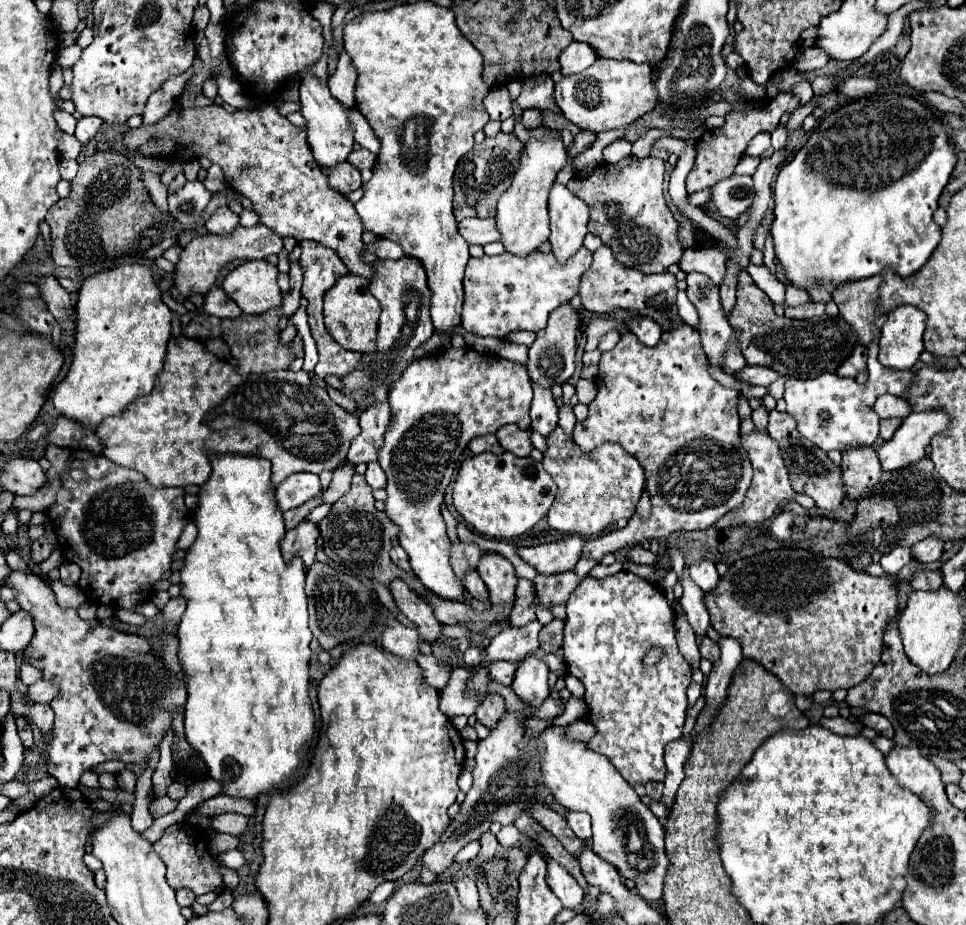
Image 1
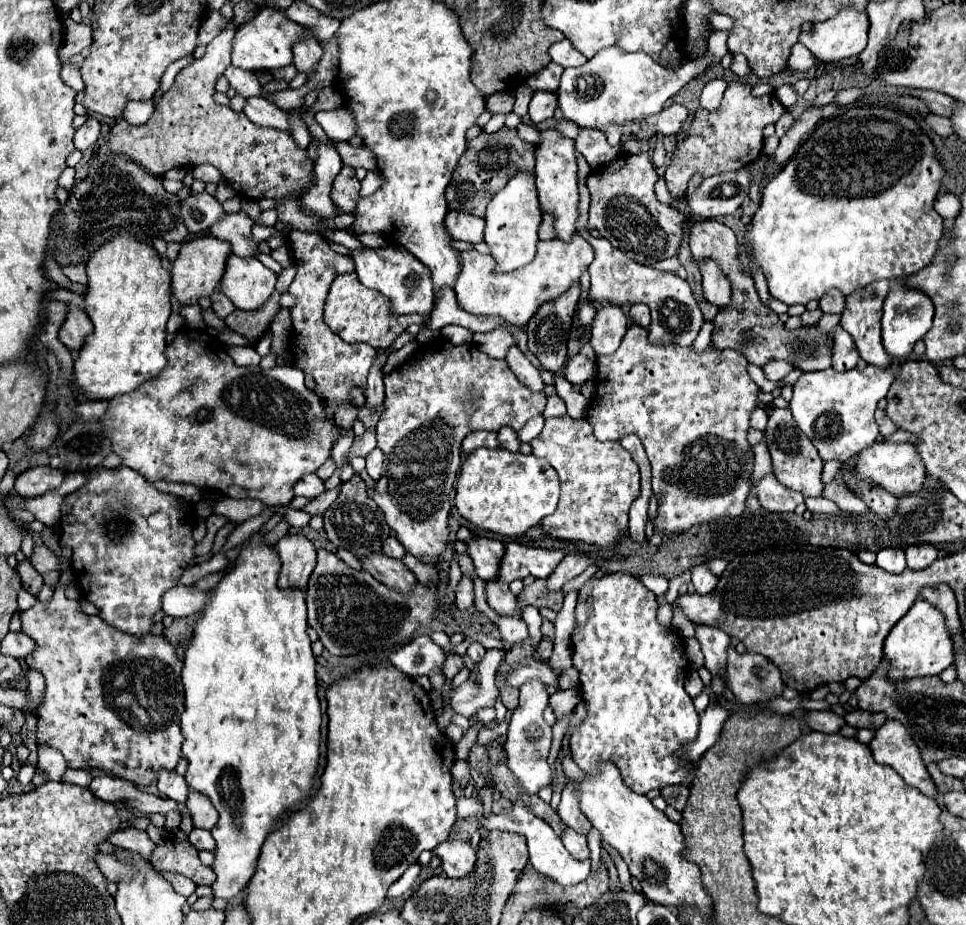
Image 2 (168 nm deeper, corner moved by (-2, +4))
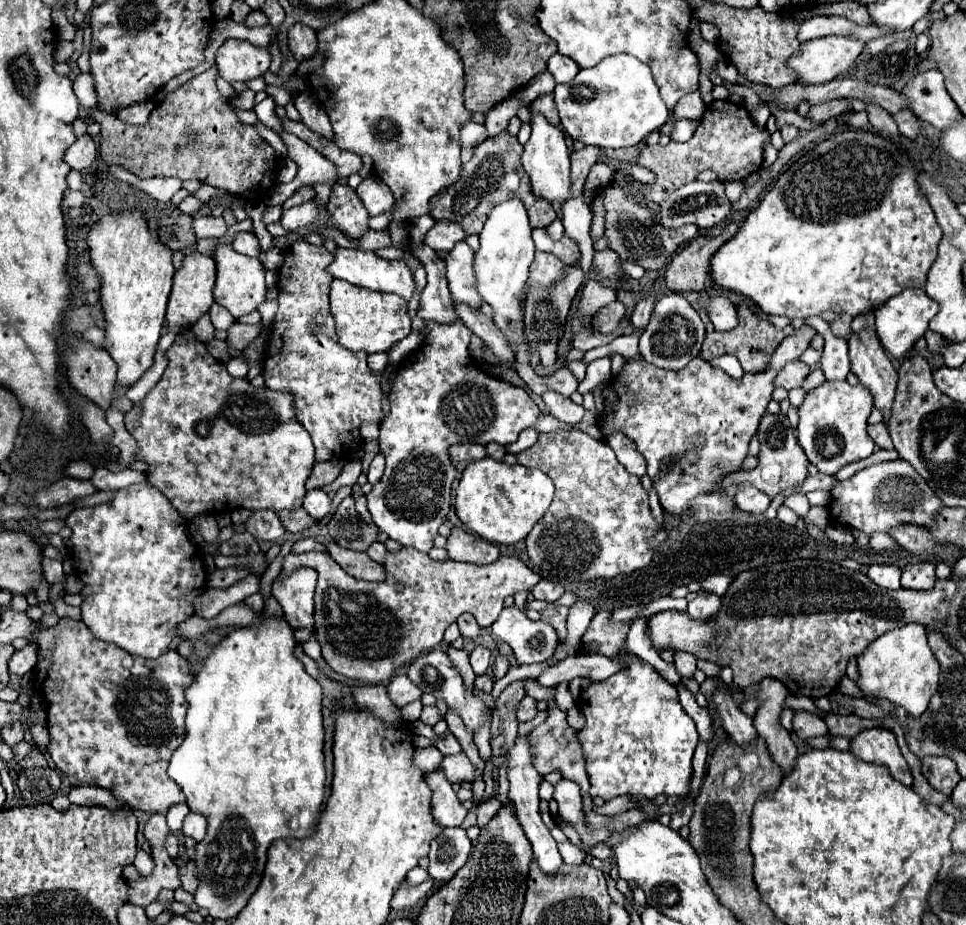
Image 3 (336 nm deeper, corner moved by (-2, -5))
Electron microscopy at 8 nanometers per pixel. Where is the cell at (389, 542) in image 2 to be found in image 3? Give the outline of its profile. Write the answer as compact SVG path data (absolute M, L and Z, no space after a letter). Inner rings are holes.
M374 543L374 545L370 545L370 549L368 549L366 553L368 553L368 557L374 559L376 563L382 563L382 561L386 559L386 555L388 555L388 549L386 549L384 543Z

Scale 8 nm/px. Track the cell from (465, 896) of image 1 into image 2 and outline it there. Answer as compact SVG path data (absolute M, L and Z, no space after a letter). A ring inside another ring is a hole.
M450 834L438 848L434 850L434 856L440 858L442 872L450 878L460 878L466 876L474 870L476 864L476 852L470 846L470 840L462 840L460 836Z

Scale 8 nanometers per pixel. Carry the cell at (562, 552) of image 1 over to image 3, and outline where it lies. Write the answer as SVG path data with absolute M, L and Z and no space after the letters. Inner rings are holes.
M402 549L388 553L386 581L368 583L348 575L330 555L310 551L284 559L282 575L294 567L312 567L318 571L314 595L314 635L322 647L322 657L336 673L370 683L384 683L414 657L434 649L446 627L464 611L470 611L480 627L490 627L508 595L530 591L542 581L542 575L526 567L518 557L500 557L492 565L476 567L458 561L432 561L428 553Z

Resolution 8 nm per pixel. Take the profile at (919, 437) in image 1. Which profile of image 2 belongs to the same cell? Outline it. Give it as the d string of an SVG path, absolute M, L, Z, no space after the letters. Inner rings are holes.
M876 442L872 444L870 448L862 450L860 452L860 458L858 458L858 464L854 468L854 476L858 480L864 480L864 482L870 482L874 486L880 486L884 488L886 492L890 492L892 496L900 498L900 496L906 496L906 494L914 494L914 492L920 492L922 486L924 486L924 478L926 478L926 472L924 472L924 464L918 456L918 450L914 444L892 444L892 442Z

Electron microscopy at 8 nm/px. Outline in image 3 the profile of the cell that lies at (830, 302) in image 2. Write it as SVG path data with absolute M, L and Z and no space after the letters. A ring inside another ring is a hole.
M838 313L834 321L830 321L830 329L834 335L838 337L844 337L848 339L852 335L852 329L850 329L850 323L852 323L852 317L848 313Z

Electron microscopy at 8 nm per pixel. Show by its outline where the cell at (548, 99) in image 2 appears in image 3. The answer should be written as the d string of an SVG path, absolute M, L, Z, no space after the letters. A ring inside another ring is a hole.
M540 95L536 101L530 103L532 113L540 113L550 121L550 125L560 125L558 121L558 111L554 109L554 97L552 95Z

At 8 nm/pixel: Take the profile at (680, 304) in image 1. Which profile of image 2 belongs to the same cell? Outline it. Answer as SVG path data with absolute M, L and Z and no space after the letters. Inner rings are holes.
M706 322L700 330L700 334L696 336L694 344L692 344L694 352L704 352L704 350L710 348L710 332L712 332L712 322Z

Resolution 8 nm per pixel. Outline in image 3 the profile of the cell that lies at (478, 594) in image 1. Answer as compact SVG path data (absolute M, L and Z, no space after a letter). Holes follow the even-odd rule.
M514 605L502 609L500 617L492 625L492 633L512 647L516 665L544 663L558 645L558 635L552 625L530 621L526 613Z

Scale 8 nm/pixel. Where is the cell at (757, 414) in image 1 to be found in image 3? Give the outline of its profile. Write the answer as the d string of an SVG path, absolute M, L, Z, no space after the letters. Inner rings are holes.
M740 483L734 491L734 501L742 511L764 513L770 505L770 497L756 489L752 483Z

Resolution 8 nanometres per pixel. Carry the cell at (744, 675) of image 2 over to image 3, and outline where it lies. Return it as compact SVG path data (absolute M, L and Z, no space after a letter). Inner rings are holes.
M764 677L758 687L760 689L754 695L754 699L758 699L754 727L758 735L762 735L762 739L766 741L774 761L782 765L784 773L788 773L794 767L794 759L798 755L790 733L780 725L780 713L786 703L788 689L782 681L774 677Z

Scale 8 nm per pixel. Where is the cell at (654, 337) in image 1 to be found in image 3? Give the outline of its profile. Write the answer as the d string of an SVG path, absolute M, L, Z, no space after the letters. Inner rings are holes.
M648 297L648 299L640 301L640 303L634 307L634 311L632 311L632 315L630 315L630 321L632 321L632 325L634 325L636 329L648 325L648 319L650 319L650 313L652 313L652 307L654 307L654 301L656 301L654 297Z

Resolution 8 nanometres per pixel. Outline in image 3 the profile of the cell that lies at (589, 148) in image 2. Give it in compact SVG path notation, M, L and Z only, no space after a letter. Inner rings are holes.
M586 145L584 149L572 153L572 197L582 193L590 169L602 161L602 155L604 149L600 149L598 145Z

